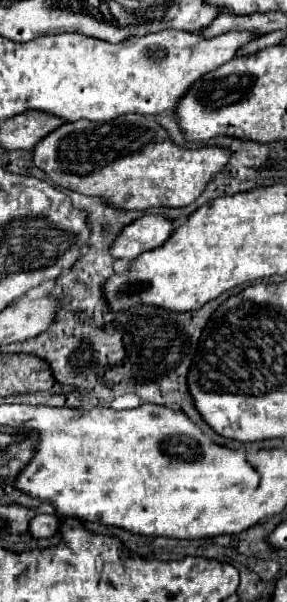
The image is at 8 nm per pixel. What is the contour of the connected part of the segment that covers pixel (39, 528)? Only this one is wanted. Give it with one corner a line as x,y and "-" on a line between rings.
36,515
30,519
30,533
34,537
52,537
58,533
56,515

